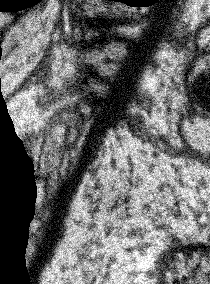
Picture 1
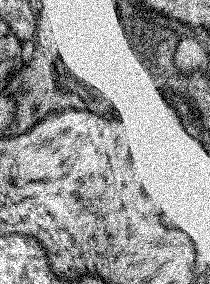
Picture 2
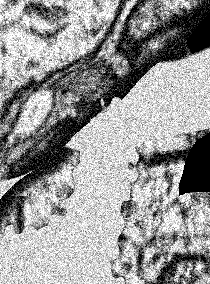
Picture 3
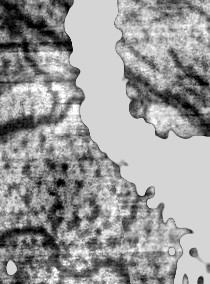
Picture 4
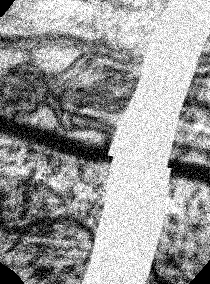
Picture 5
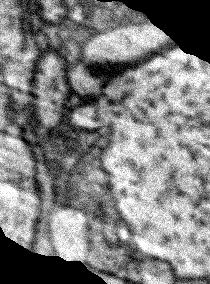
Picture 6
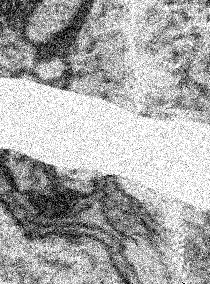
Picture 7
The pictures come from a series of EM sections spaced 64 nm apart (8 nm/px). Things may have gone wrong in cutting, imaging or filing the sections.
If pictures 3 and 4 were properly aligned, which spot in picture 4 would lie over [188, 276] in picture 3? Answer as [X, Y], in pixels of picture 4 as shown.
[30, 248]

